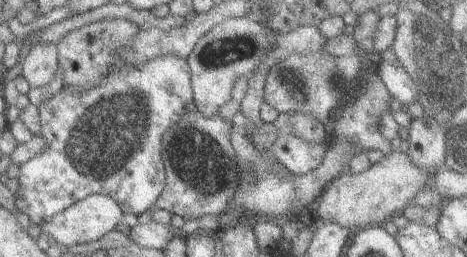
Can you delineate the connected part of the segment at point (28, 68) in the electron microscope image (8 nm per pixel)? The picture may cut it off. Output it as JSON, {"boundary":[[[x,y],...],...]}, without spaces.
{"boundary":[[[35,43],[21,61],[21,76],[30,88],[40,88],[59,71],[57,51],[53,43]]]}

